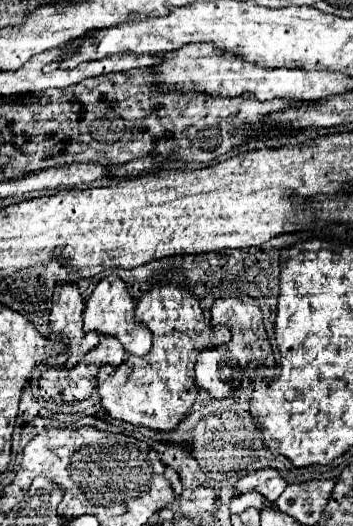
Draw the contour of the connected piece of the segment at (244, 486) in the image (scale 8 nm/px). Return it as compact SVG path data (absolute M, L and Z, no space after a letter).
M263 467L263 469L249 471L243 477L239 477L239 481L235 483L235 493L259 491L265 499L275 501L285 487L287 487L287 481L281 477L277 469Z

